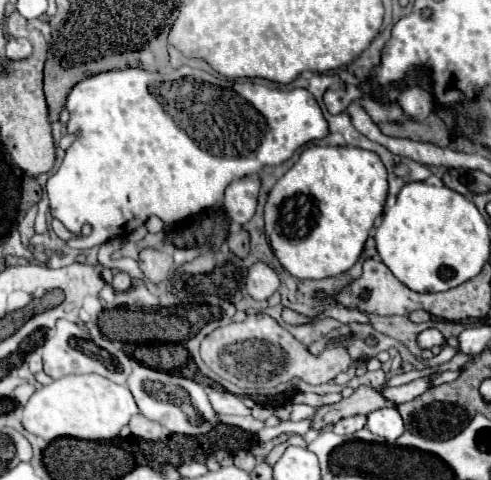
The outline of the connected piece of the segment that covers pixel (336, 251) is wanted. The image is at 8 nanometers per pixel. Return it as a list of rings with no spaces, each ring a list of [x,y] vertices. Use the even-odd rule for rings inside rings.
[[[312,145],[306,147],[294,167],[286,171],[276,185],[272,187],[266,207],[266,239],[282,263],[282,267],[298,279],[326,279],[348,271],[360,257],[364,243],[380,217],[388,195],[386,167],[380,157],[368,149],[360,147],[330,147],[330,145]]]

